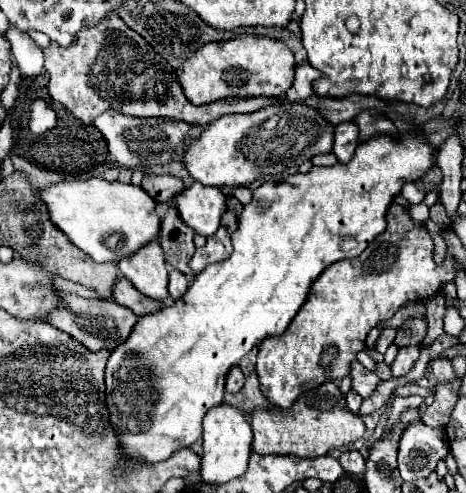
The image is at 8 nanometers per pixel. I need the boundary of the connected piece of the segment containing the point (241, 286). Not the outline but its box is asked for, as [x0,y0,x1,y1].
[105,132,433,476]

